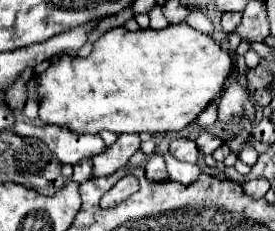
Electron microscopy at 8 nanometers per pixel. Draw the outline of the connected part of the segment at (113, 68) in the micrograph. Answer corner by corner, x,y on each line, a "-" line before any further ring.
178,23
178,25
170,25
166,29
138,29
138,31
128,31
126,27
114,27
108,33
104,33
96,43
94,49
88,57
76,57
76,55
62,55
54,65
50,65
44,73
38,75
38,93
40,93
40,119
44,123
52,123
52,125
68,125
70,131
74,133
90,133
96,135
100,131
112,131
116,135
120,133
166,133
166,131
182,131
188,123
196,121
196,117
208,107
208,103
212,103
214,99
220,99
224,93
224,83
226,79
232,75
234,71
234,61
228,55
228,51
224,51
210,35
200,33
196,29
192,29
186,23

